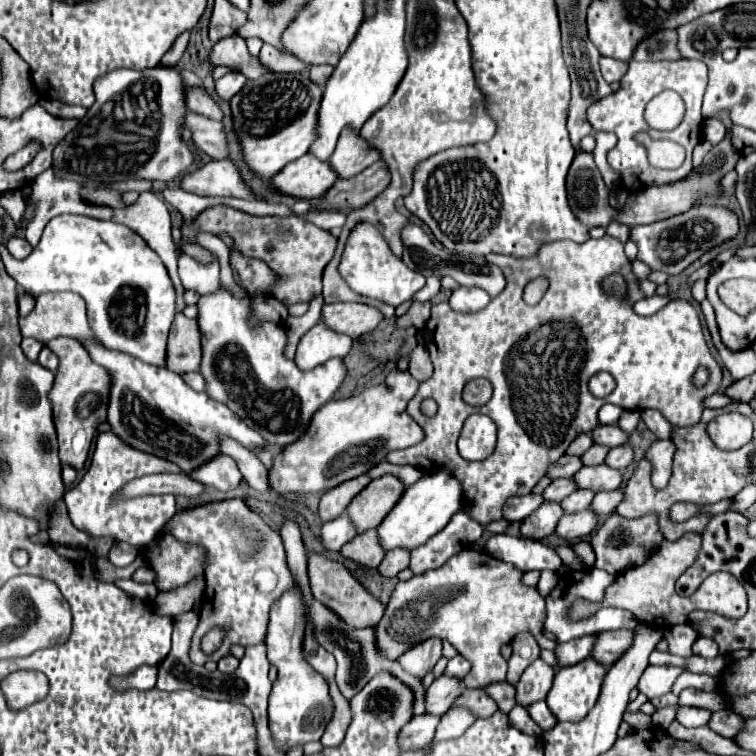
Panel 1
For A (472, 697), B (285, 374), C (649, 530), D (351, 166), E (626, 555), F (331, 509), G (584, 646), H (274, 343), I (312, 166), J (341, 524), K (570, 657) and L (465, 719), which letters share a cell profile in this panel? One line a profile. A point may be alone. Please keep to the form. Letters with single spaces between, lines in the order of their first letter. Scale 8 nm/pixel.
A
B H
C E
D
F
G K
I
J
L

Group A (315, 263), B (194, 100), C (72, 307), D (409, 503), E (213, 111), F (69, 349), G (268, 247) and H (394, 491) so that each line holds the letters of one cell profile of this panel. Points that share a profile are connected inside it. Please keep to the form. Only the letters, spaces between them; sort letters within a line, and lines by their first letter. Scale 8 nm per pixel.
A G
B E
C
D
F
H

